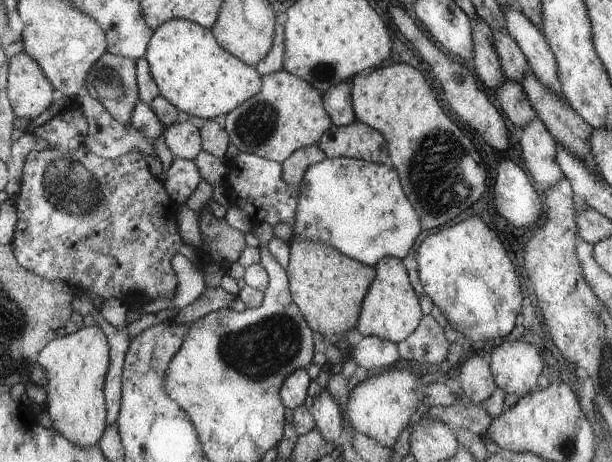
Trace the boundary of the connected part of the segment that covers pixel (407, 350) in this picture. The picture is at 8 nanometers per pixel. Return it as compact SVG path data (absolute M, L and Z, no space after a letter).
M431 314L423 315L418 328L397 344L401 359L422 364L441 363L445 360L450 346L444 337L444 329Z

